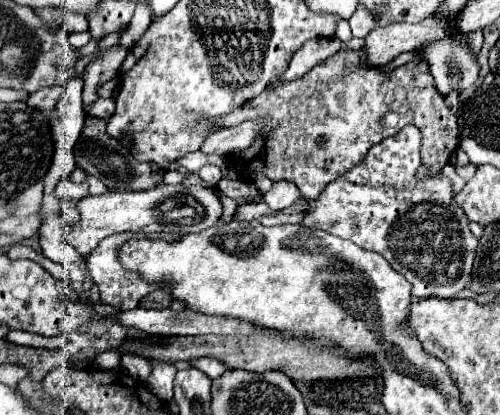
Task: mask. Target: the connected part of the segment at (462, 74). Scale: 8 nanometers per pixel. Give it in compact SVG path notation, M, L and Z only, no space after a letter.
M463 33L443 41L425 43L427 49L423 59L429 63L435 85L443 95L449 95L453 89L465 89L473 85L479 75L477 59L469 53L467 47L457 43L459 37L463 37Z

